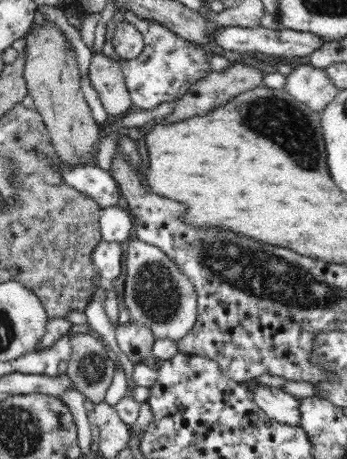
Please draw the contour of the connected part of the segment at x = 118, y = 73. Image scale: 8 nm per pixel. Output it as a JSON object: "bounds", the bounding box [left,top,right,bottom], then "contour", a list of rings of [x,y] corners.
{"bounds":[88,52,133,116],"contour":[[[102,52],[93,53],[88,75],[108,115],[124,116],[128,109],[133,108],[125,77],[118,62]]]}

